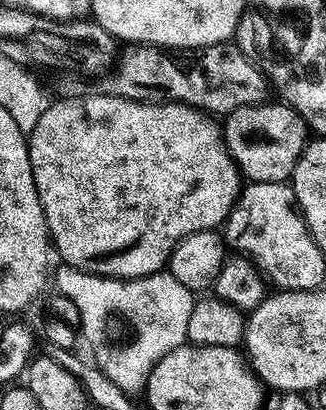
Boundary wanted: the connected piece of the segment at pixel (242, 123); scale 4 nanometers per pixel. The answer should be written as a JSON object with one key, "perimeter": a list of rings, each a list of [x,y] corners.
{"perimeter":[[[263,101],[261,104],[238,106],[225,115],[224,141],[241,173],[248,176],[250,182],[286,182],[294,173],[294,166],[302,158],[302,152],[308,145],[308,127],[306,122],[291,106],[281,101]]]}

